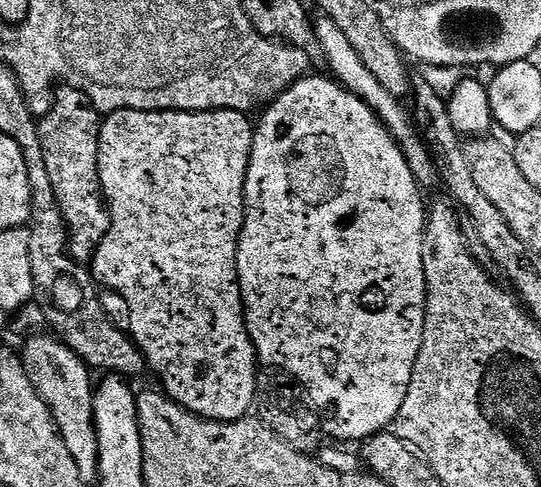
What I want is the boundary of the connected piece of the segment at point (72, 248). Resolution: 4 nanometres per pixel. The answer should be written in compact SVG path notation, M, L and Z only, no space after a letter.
M70 87L60 88L56 92L52 109L39 121L41 151L45 155L45 171L49 171L49 179L53 183L53 195L57 195L57 207L61 211L63 221L67 224L65 249L71 260L76 263L90 262L111 226L111 210L107 208L103 196L103 188L99 178L99 164L97 163L100 124L101 114L99 110L88 101L81 90Z

